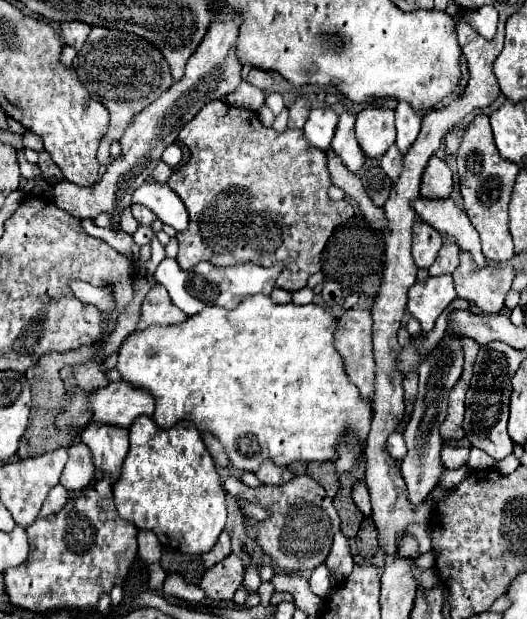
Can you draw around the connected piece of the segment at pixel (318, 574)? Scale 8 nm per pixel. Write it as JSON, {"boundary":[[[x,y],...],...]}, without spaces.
{"boundary":[[[319,565],[313,569],[311,573],[311,579],[309,579],[309,585],[311,585],[311,591],[319,597],[327,597],[329,595],[329,589],[331,589],[331,581],[329,581],[329,569],[325,565]]]}

